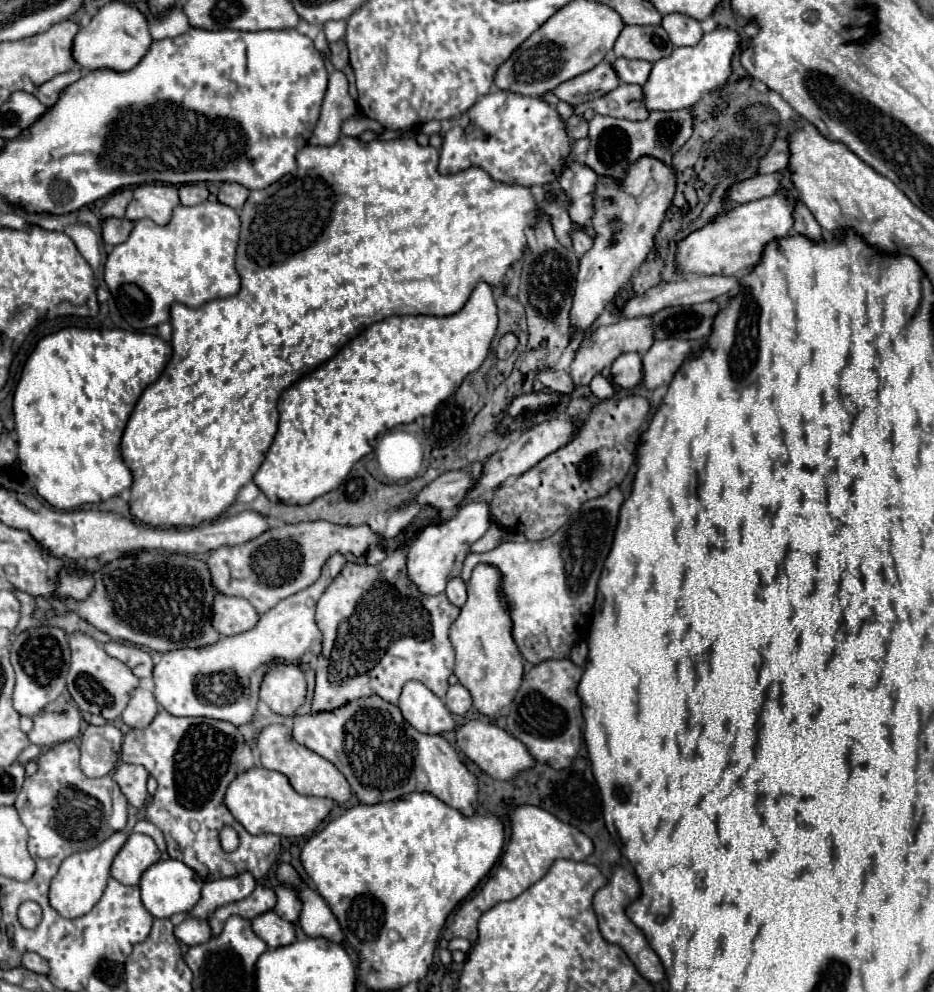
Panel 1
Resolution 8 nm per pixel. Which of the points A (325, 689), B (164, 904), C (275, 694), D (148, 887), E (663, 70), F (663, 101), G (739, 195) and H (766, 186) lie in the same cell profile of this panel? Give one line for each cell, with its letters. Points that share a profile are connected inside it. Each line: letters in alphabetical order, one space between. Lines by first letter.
A
B D
C
E F
G H

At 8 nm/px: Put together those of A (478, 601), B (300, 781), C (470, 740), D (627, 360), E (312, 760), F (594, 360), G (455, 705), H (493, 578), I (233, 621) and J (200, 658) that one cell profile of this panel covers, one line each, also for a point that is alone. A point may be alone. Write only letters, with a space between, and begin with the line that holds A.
A H
B E
C
D
F
G
I
J

